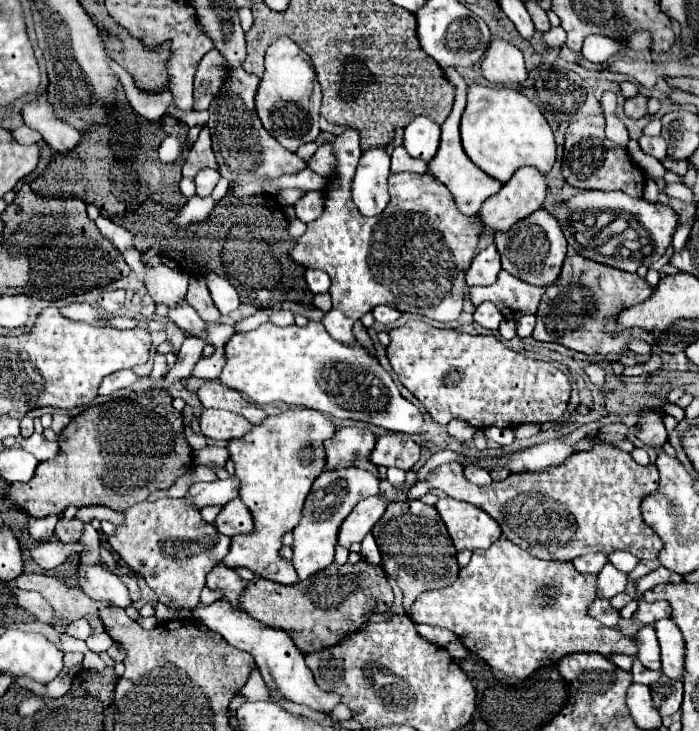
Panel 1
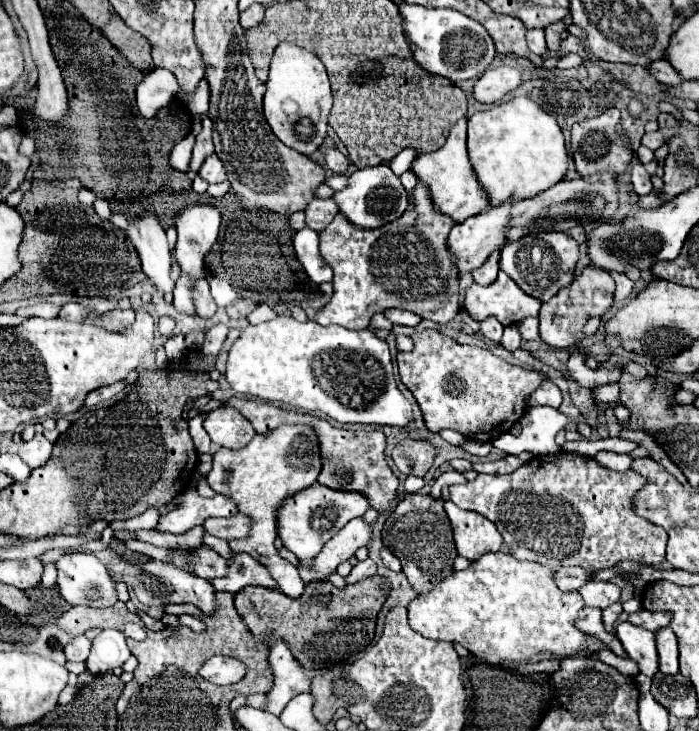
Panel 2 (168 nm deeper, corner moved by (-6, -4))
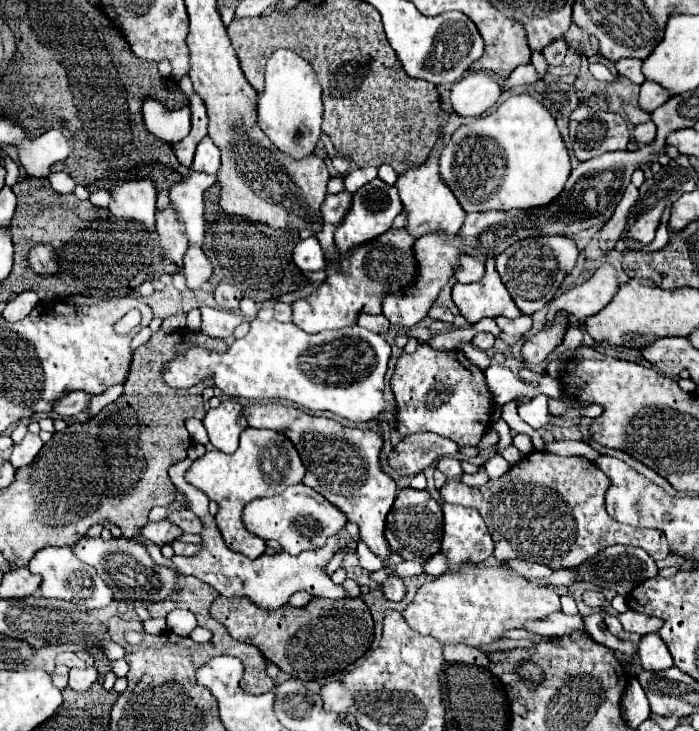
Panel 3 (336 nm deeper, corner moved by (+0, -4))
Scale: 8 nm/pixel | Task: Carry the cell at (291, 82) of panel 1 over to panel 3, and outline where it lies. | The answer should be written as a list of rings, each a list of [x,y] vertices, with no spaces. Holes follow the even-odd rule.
[[[276,50],[266,66],[266,86],[258,100],[258,126],[260,130],[290,158],[310,156],[322,134],[322,88],[316,74],[304,58],[292,50]]]

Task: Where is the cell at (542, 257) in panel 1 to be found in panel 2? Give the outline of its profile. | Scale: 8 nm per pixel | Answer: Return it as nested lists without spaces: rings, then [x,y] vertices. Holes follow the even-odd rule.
[[[542,232],[522,236],[502,248],[500,270],[504,270],[526,294],[548,302],[560,288],[568,286],[574,278],[574,266],[578,262],[578,242],[566,232]]]

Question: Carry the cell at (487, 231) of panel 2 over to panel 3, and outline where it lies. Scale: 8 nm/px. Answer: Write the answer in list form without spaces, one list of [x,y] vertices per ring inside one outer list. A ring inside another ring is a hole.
[[[426,234],[416,240],[416,264],[420,264],[420,274],[416,276],[416,286],[408,290],[408,294],[386,294],[382,302],[382,312],[390,320],[390,324],[396,326],[416,326],[430,310],[434,304],[440,288],[448,282],[448,278],[454,276],[454,268],[458,266],[458,256],[460,256],[460,244],[462,238],[446,238],[444,234]]]

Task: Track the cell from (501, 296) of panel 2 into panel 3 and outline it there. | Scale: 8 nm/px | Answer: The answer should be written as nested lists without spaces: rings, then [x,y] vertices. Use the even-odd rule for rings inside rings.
[[[494,258],[486,260],[486,274],[480,282],[474,284],[454,284],[452,286],[452,300],[458,306],[460,314],[470,322],[476,324],[482,318],[516,318],[520,316],[520,310],[512,302],[508,290],[504,288]]]

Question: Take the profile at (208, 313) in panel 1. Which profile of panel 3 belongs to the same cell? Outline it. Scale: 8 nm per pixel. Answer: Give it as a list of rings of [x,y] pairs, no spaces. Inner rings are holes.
[[[172,204],[156,212],[156,232],[160,236],[162,244],[162,256],[182,270],[182,258],[188,246],[188,238],[184,238],[184,228],[180,222],[176,222],[176,210],[172,210]]]

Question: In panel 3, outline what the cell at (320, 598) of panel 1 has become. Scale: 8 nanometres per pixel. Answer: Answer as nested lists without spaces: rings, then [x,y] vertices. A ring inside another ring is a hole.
[[[218,596],[210,606],[212,618],[226,626],[234,640],[256,646],[264,658],[282,672],[302,680],[322,680],[346,670],[362,658],[374,640],[374,622],[362,598],[314,598],[304,608],[282,606],[274,612],[262,610],[248,598]]]

